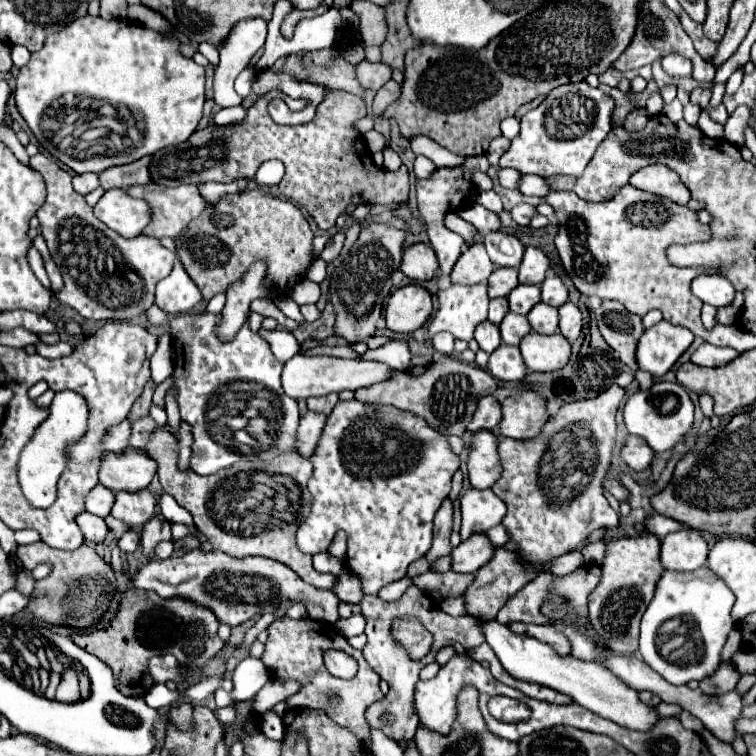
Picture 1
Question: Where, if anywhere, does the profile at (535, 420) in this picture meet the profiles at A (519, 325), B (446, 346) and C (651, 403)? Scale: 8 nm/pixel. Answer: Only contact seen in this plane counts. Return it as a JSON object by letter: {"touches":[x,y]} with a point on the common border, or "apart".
{"A":"apart","B":"apart","C":"apart"}

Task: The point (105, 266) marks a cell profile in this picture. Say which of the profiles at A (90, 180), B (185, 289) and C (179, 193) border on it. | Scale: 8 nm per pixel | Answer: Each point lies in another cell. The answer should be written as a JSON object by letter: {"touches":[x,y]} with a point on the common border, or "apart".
{"A":{"touches":[75,189]},"B":{"touches":[163,278]},"C":{"touches":[150,236]}}

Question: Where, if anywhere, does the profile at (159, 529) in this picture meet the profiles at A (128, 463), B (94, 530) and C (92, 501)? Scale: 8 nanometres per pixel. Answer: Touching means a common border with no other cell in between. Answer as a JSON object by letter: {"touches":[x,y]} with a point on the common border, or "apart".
{"A":"apart","B":"apart","C":"apart"}

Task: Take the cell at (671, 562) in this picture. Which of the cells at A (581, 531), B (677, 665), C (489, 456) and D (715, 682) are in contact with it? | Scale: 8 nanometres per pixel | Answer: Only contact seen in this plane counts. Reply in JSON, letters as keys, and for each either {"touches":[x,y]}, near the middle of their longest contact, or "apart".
{"A":"apart","B":{"touches":[684,571]},"C":"apart","D":"apart"}

